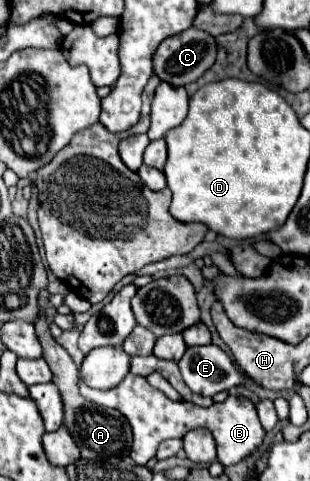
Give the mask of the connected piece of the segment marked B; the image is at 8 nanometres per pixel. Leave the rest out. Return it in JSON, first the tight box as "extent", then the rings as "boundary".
{"extent":[79,373,265,465],"boundary":[[[129,373],[117,387],[99,391],[87,387],[83,381],[79,381],[81,395],[89,401],[101,405],[101,407],[113,407],[121,411],[131,427],[133,427],[133,447],[131,447],[131,459],[137,465],[145,465],[151,457],[157,455],[157,447],[165,439],[183,437],[187,431],[203,427],[213,433],[213,439],[217,443],[217,459],[223,465],[237,465],[239,461],[247,459],[253,451],[259,449],[259,445],[265,439],[265,431],[259,423],[255,405],[247,397],[233,397],[229,395],[223,403],[213,403],[213,407],[199,407],[195,403],[187,401],[171,401],[161,391],[153,389],[145,377]]]}

